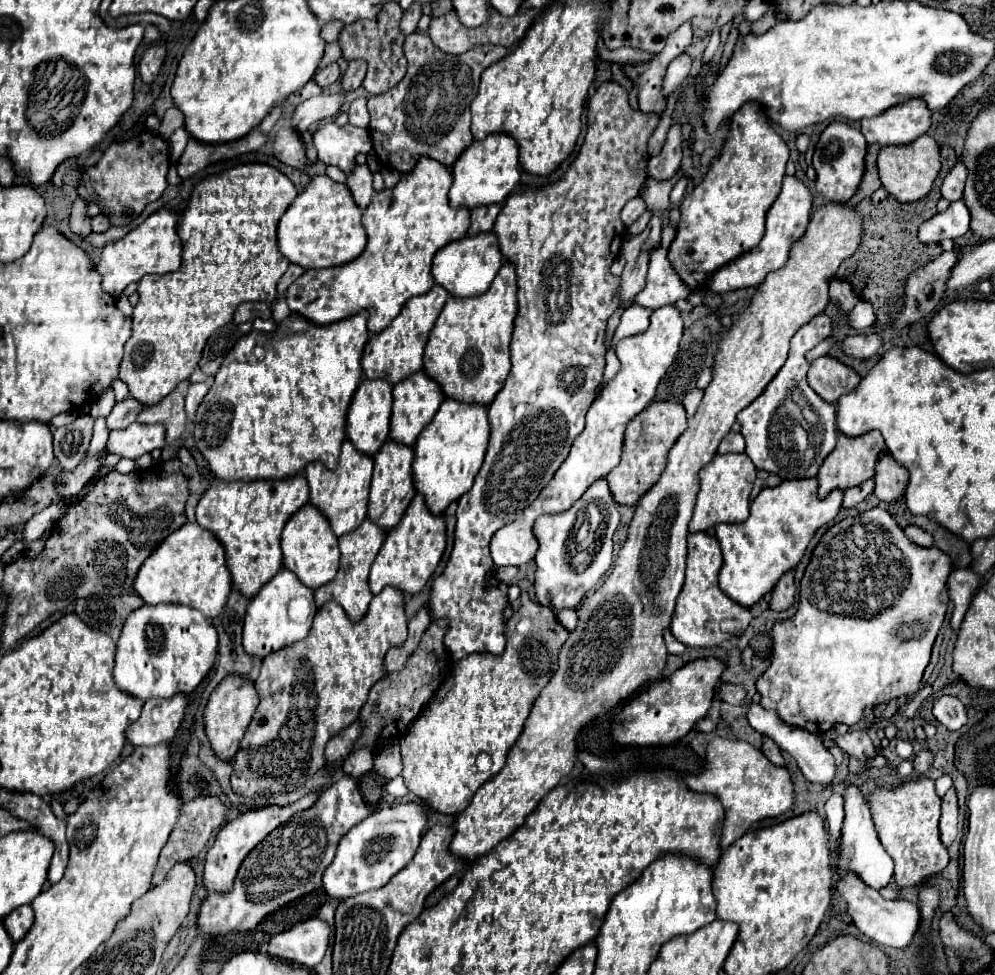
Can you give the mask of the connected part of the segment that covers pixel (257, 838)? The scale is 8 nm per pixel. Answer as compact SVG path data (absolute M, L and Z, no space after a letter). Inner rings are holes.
M320 790L318 792L312 792L312 794L306 794L302 796L298 802L294 804L286 804L286 806L266 806L266 808L256 808L256 810L250 810L246 812L244 816L228 822L220 832L218 832L218 838L214 842L212 848L208 848L208 856L206 856L206 868L204 868L204 884L206 884L206 890L212 892L228 892L232 882L234 882L234 876L238 872L238 866L240 862L248 856L248 852L260 844L274 828L278 828L280 824L284 824L290 816L294 816L296 812L300 810L306 810L310 806L314 806L314 802L318 800L320 796Z

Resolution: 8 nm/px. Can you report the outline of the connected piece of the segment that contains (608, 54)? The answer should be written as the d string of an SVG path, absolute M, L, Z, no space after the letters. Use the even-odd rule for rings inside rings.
M602 37L598 39L598 44L596 46L596 52L598 52L598 57L606 62L610 63L643 63L652 60L656 55L651 54L646 51L636 50L630 47L622 47L616 50L609 50Z

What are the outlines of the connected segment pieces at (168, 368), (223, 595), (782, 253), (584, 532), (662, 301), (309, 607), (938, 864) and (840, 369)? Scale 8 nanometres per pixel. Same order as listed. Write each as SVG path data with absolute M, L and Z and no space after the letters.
M260 162L238 164L220 174L206 176L194 186L190 204L178 224L178 236L182 238L184 248L178 272L150 274L138 284L140 302L132 314L132 336L124 348L120 364L120 378L128 384L132 398L144 406L160 402L198 368L204 344L220 326L232 320L238 304L272 302L276 298L276 284L290 264L288 258L278 252L276 226L296 194L296 186L288 176L274 166Z
M186 522L176 534L170 534L144 562L134 578L134 590L146 604L176 602L200 610L206 618L216 618L232 590L232 576L226 566L224 546L198 522Z
M786 176L782 182L780 196L776 198L774 206L766 214L766 234L760 240L760 244L754 250L748 250L746 254L740 254L736 260L724 264L718 272L710 274L706 288L722 294L728 290L738 290L738 288L762 284L770 272L774 272L786 264L792 244L798 238L802 238L806 232L806 226L810 222L810 210L812 210L812 194L804 186L804 182L800 182L794 176Z
M604 478L596 480L582 496L560 514L544 514L534 524L540 542L536 552L536 600L552 610L578 608L580 598L596 586L612 564L612 536L620 524L618 504Z
M658 248L650 254L650 266L648 266L648 278L646 288L636 294L636 302L642 308L654 310L666 304L674 304L680 298L688 298L688 286L676 278L676 272L672 270L672 264L666 258L666 250Z
M280 570L270 582L266 582L258 594L250 600L246 608L246 618L244 618L244 650L252 656L264 658L274 650L280 650L282 646L288 646L292 642L304 640L304 636L310 632L312 622L316 614L316 604L314 604L314 592L308 590L292 574L292 570Z
M916 778L898 788L878 788L866 800L872 810L878 838L894 860L894 880L898 886L920 888L922 894L930 894L934 888L926 886L926 880L940 874L948 866L948 850L940 842L938 834L942 798L936 794L934 780Z
M820 356L808 372L810 388L828 404L836 404L840 396L852 392L860 384L860 374L832 356Z

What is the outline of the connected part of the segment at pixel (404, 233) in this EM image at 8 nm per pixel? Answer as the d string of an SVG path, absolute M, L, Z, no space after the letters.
M422 156L412 172L402 174L394 188L384 188L372 196L372 202L362 214L362 226L368 234L366 250L338 268L304 270L286 292L290 310L300 312L314 324L332 324L360 310L368 310L368 330L382 332L400 314L408 298L420 296L434 286L430 274L434 254L448 242L464 238L468 232L470 210L450 206L450 186L450 168Z

